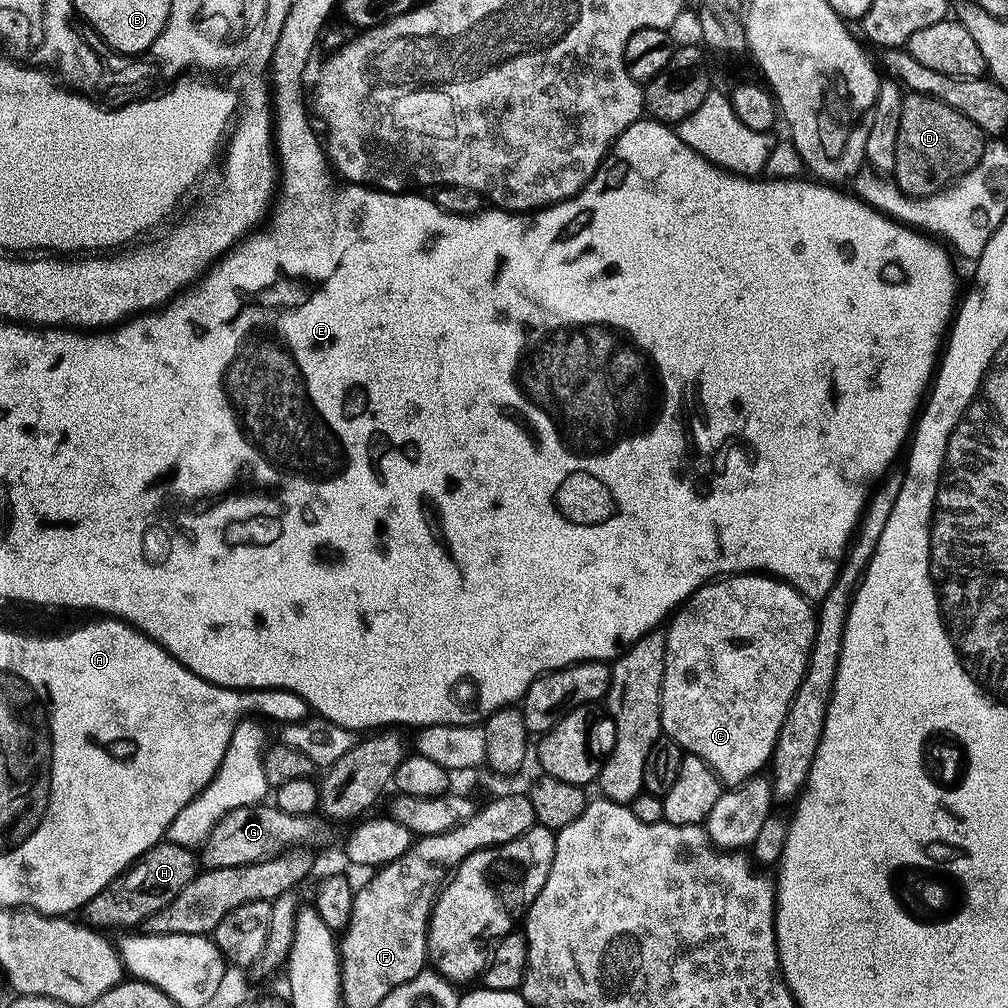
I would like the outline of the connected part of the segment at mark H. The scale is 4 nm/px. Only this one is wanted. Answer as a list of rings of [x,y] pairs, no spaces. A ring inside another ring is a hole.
[[[161,842],[149,850],[141,860],[136,861],[131,868],[127,868],[118,879],[110,882],[110,886],[106,886],[106,890],[102,890],[102,894],[98,894],[98,898],[91,900],[82,909],[82,916],[85,916],[83,919],[96,930],[108,930],[104,928],[128,928],[124,930],[132,930],[135,929],[132,928],[135,924],[144,926],[152,916],[166,910],[178,898],[178,894],[182,894],[182,890],[186,890],[186,886],[190,886],[190,882],[196,880],[197,875],[198,856],[193,849],[183,848],[171,842]]]

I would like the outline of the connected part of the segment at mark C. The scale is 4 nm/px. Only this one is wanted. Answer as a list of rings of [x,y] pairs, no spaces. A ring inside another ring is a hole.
[[[732,574],[727,578],[709,582],[687,601],[686,606],[671,617],[672,629],[667,629],[668,649],[666,650],[666,670],[664,671],[664,717],[663,735],[669,740],[678,742],[685,753],[702,758],[716,771],[721,784],[735,786],[744,784],[747,780],[761,775],[771,765],[772,755],[778,742],[778,734],[784,725],[786,714],[790,710],[801,682],[804,680],[805,670],[808,668],[808,658],[812,644],[816,640],[817,619],[815,613],[808,608],[800,608],[801,601],[788,600],[784,594],[779,594],[781,585],[760,574]]]

